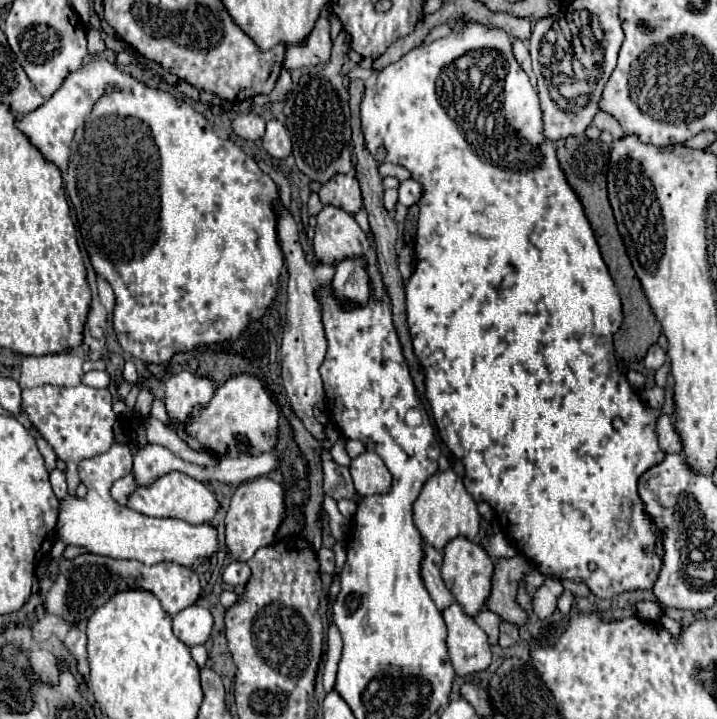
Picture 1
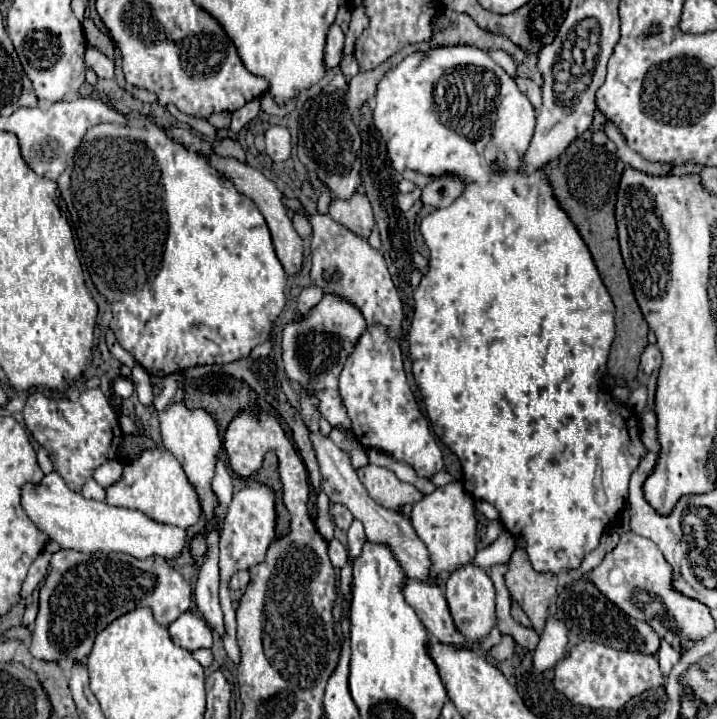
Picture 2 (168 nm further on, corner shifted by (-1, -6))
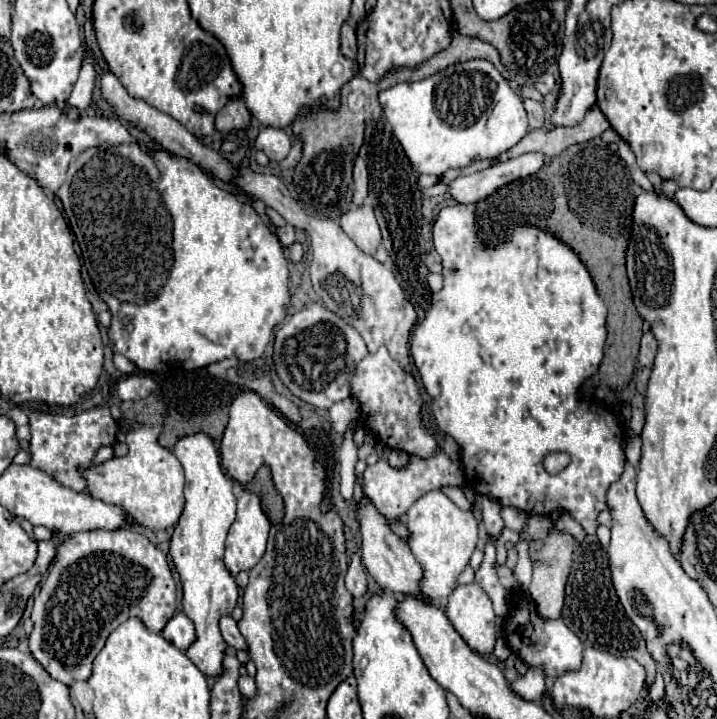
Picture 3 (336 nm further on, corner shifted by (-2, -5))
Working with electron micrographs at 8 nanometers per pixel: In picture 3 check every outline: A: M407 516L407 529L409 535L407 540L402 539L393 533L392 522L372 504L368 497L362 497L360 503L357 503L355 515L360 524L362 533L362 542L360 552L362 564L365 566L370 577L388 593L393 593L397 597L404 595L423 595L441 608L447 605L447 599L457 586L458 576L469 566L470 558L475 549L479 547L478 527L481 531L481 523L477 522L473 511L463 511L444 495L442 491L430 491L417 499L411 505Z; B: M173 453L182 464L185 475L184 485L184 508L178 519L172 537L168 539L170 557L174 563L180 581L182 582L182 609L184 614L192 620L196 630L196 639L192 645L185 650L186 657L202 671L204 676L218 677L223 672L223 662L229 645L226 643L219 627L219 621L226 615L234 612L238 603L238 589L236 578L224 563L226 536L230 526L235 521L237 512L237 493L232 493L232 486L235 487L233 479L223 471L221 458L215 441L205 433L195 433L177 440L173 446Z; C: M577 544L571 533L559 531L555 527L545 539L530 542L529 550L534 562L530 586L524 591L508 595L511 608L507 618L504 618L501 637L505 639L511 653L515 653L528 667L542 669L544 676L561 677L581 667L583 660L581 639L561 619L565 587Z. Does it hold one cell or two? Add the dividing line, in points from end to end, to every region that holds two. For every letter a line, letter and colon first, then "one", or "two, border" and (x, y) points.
A: two, border (407, 540), (406, 543), (409, 550), (421, 566), (422, 575), (418, 584), (423, 594)
B: one
C: two, border (524, 591), (542, 616), (553, 619), (560, 618)

